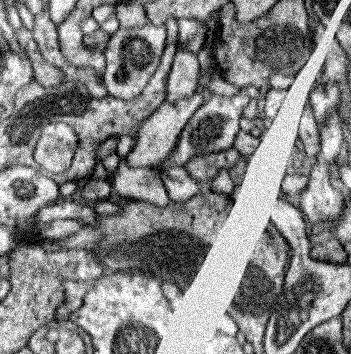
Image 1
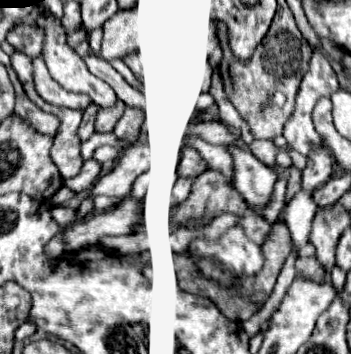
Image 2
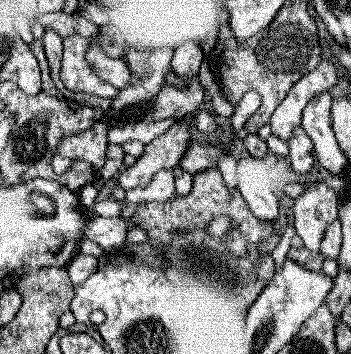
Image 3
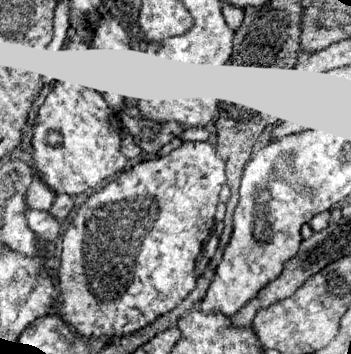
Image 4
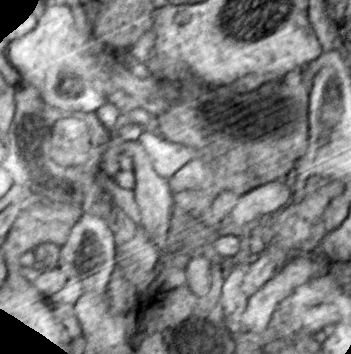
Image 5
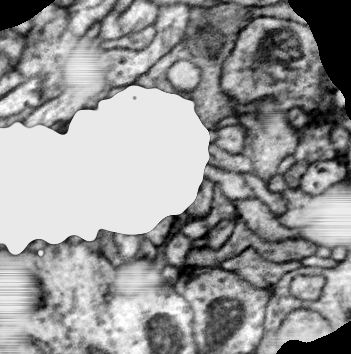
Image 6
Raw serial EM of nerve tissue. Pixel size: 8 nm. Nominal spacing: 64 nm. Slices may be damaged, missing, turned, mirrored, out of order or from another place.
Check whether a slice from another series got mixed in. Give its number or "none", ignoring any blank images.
4

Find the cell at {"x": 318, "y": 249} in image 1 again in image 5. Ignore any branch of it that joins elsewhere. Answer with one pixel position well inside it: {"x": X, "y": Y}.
{"x": 326, "y": 184}

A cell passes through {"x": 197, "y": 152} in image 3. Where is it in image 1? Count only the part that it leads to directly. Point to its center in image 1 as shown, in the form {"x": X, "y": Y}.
{"x": 202, "y": 168}

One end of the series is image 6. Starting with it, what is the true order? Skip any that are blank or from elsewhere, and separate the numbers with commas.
6, 2, 3, 5, 1

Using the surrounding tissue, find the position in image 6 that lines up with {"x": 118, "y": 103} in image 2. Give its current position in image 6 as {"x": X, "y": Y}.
{"x": 227, "y": 181}

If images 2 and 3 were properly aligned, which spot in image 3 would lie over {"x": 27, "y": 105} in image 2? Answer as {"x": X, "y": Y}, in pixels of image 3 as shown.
{"x": 51, "y": 93}

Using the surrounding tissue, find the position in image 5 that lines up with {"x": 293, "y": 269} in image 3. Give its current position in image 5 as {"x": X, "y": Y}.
{"x": 323, "y": 161}

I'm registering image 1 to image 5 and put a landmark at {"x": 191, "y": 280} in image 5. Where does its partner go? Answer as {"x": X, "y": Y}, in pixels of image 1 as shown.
{"x": 233, "y": 94}

